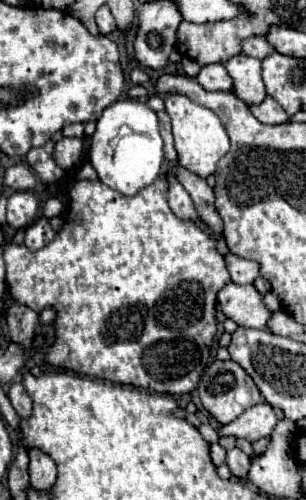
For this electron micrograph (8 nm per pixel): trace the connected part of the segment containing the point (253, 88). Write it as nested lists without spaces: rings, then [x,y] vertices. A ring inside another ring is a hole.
[[[239,54],[233,56],[225,68],[233,80],[233,92],[237,98],[249,106],[259,106],[265,100],[267,92],[261,78],[261,62],[257,58]]]

